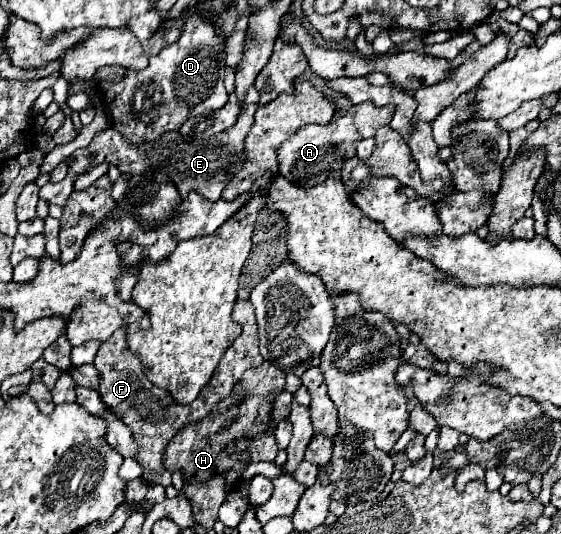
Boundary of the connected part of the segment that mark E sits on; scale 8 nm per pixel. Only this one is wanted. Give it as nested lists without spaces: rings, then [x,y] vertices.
[[[247,104],[243,108],[243,112],[239,114],[239,120],[235,126],[231,126],[229,130],[225,132],[219,132],[211,138],[199,138],[199,136],[183,136],[179,132],[165,132],[163,136],[151,140],[151,142],[141,142],[141,144],[131,144],[125,136],[121,136],[115,128],[107,128],[103,132],[97,132],[91,140],[91,144],[87,146],[91,150],[93,156],[85,158],[85,156],[79,156],[79,150],[71,156],[73,162],[69,166],[69,172],[67,176],[59,182],[59,184],[53,184],[53,182],[47,182],[39,196],[45,198],[49,204],[57,204],[57,206],[63,206],[65,200],[69,198],[69,194],[73,192],[75,188],[75,180],[89,168],[101,164],[101,162],[109,162],[113,166],[119,168],[121,174],[143,174],[145,170],[161,170],[161,172],[167,172],[173,180],[175,180],[175,186],[179,188],[179,194],[181,198],[185,198],[191,190],[197,190],[201,196],[209,198],[209,200],[217,200],[221,198],[221,192],[225,190],[225,186],[229,184],[229,180],[239,172],[239,168],[243,166],[245,162],[245,150],[243,150],[243,142],[245,142],[245,136],[253,124],[253,116],[255,116],[255,110],[259,106],[257,104]]]

